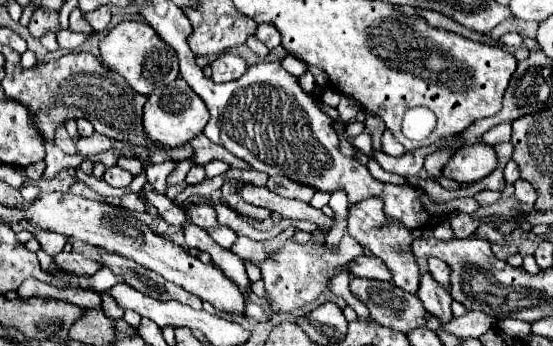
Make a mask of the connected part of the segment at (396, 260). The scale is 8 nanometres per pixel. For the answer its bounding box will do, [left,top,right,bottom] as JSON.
[348,199,420,295]

